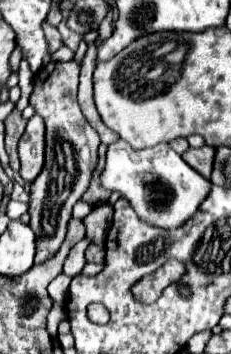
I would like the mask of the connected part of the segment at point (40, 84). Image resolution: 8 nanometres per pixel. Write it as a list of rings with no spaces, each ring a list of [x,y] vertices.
[[[50,62],[44,72],[36,72],[30,104],[46,124],[46,164],[30,188],[30,228],[36,232],[36,264],[50,260],[66,234],[66,224],[72,206],[84,196],[90,184],[90,174],[98,162],[100,138],[82,116],[78,106],[78,64]]]

